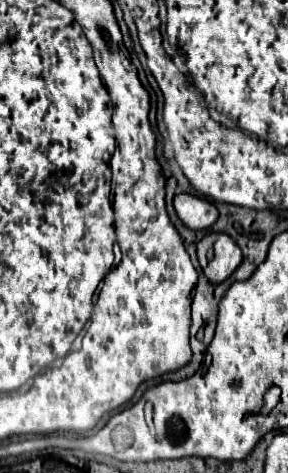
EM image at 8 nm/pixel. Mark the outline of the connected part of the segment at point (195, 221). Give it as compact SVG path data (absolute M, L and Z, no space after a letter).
M179 193L175 195L173 205L179 219L193 231L209 229L217 221L217 207L207 199L189 193Z

